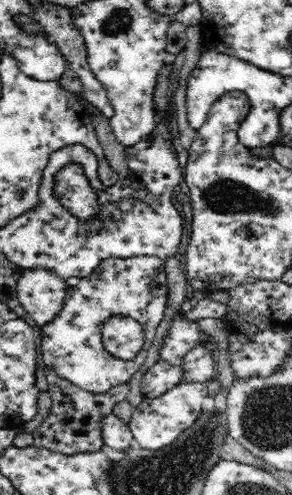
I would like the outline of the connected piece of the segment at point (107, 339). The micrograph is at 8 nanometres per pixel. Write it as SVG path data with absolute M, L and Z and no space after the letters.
M114 315L107 318L101 334L106 350L122 360L134 359L143 346L144 329L132 317Z

